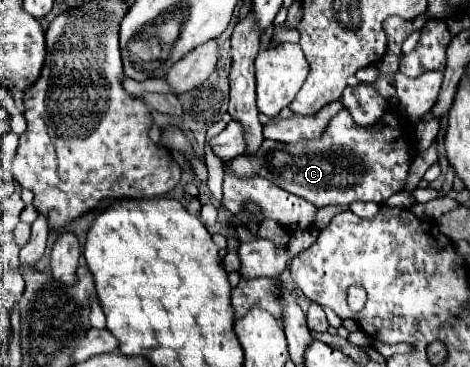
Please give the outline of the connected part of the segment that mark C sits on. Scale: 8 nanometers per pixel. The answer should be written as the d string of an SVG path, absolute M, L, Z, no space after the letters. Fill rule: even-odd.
M348 109L328 121L324 133L316 139L280 143L264 139L256 155L240 155L232 159L230 169L238 177L260 175L280 185L292 195L310 201L316 207L350 205L352 201L382 203L390 195L404 191L412 155L410 141L404 137L404 119L396 113L384 113L374 125L358 125Z

